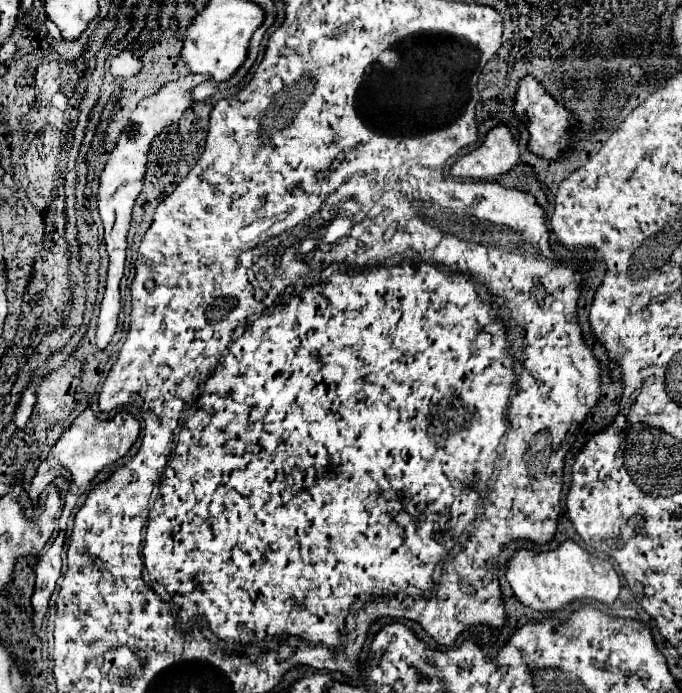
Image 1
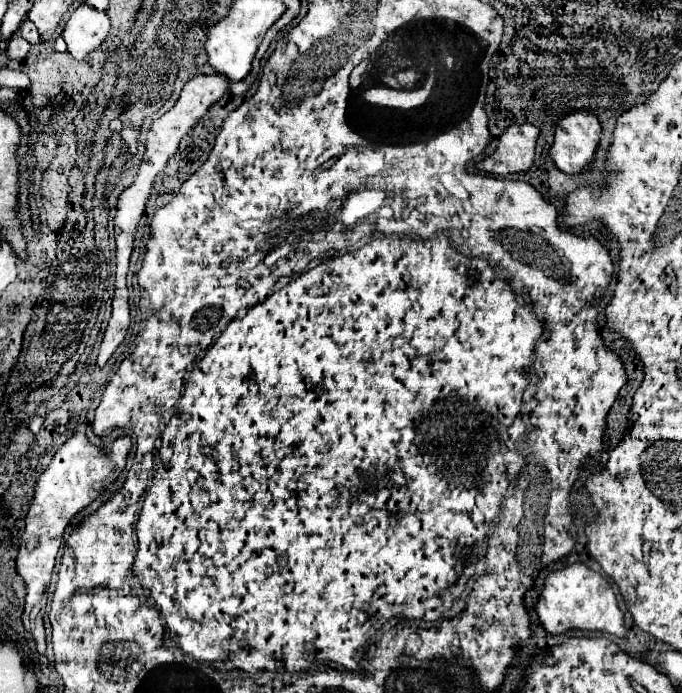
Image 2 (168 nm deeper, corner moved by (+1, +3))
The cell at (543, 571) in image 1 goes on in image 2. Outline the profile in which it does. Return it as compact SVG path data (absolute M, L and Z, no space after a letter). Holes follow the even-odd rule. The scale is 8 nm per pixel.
M573 563L563 571L553 571L545 579L545 589L541 591L535 609L549 635L563 635L571 629L603 631L621 639L627 635L627 629L623 627L623 613L617 607L617 597L611 585L583 563Z

